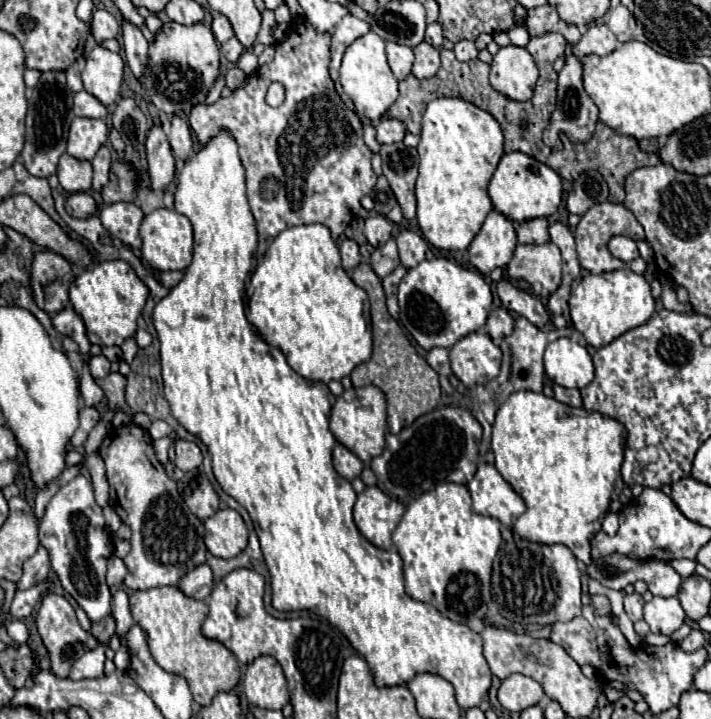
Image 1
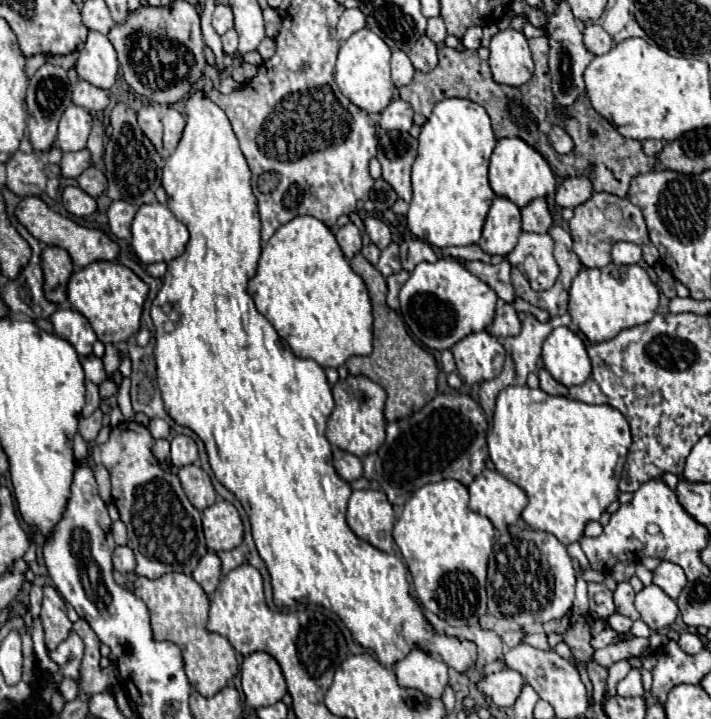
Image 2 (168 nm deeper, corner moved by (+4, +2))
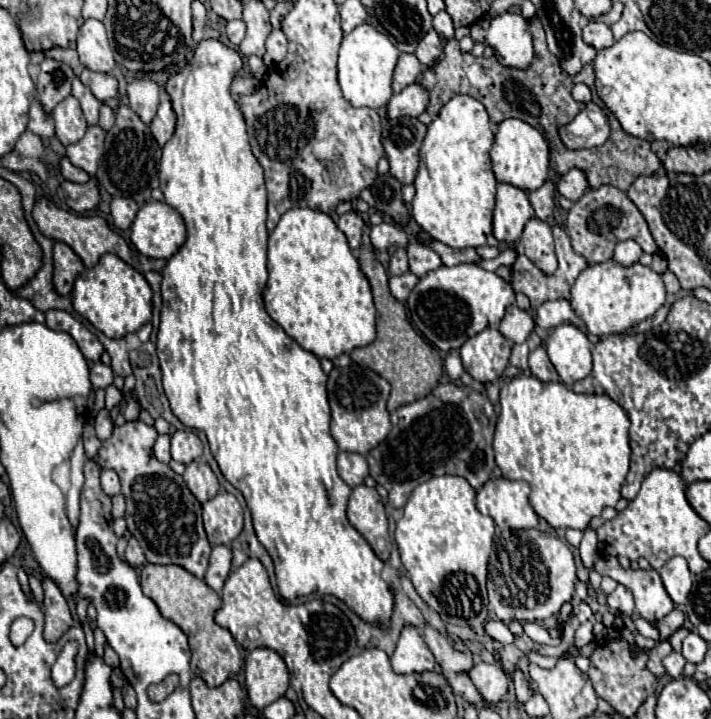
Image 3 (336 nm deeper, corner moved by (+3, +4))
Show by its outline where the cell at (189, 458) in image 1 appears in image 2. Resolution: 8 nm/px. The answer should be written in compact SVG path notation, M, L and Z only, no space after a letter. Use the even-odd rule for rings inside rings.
M175 435L171 441L171 463L175 467L183 467L189 463L197 463L197 443L191 437Z

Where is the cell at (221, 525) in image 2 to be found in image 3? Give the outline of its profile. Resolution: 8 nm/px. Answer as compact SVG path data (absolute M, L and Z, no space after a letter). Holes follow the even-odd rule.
M222 489L202 507L208 541L212 545L230 545L242 531L242 505L238 503L238 499Z

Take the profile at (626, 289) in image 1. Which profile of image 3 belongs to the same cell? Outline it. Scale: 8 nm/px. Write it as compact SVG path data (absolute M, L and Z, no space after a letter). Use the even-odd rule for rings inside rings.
M604 261L586 267L572 285L570 305L594 335L624 333L628 327L652 317L666 303L666 289L662 275L642 263L624 267L620 263Z

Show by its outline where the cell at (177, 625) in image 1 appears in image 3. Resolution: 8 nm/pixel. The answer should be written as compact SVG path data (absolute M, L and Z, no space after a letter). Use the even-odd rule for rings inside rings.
M146 563L140 571L140 585L144 595L148 595L160 609L160 613L180 625L180 629L188 635L192 661L190 667L194 675L202 677L210 687L222 685L226 679L236 675L242 667L242 657L238 651L238 643L230 635L228 629L220 627L214 621L214 613L222 607L220 595L210 589L202 579L194 577L180 565L154 565Z

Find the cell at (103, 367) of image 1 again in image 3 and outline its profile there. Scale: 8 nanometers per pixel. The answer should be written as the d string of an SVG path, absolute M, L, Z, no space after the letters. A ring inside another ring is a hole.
M100 361L92 365L90 381L92 381L94 389L106 389L112 383L112 379L114 379L114 373L112 373L112 369L108 365L104 365Z

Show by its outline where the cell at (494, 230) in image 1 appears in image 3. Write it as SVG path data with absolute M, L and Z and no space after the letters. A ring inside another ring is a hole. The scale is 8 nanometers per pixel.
M498 183L496 209L494 209L494 237L500 243L512 245L520 239L522 229L528 219L532 219L534 209L528 201L524 189L510 183Z

